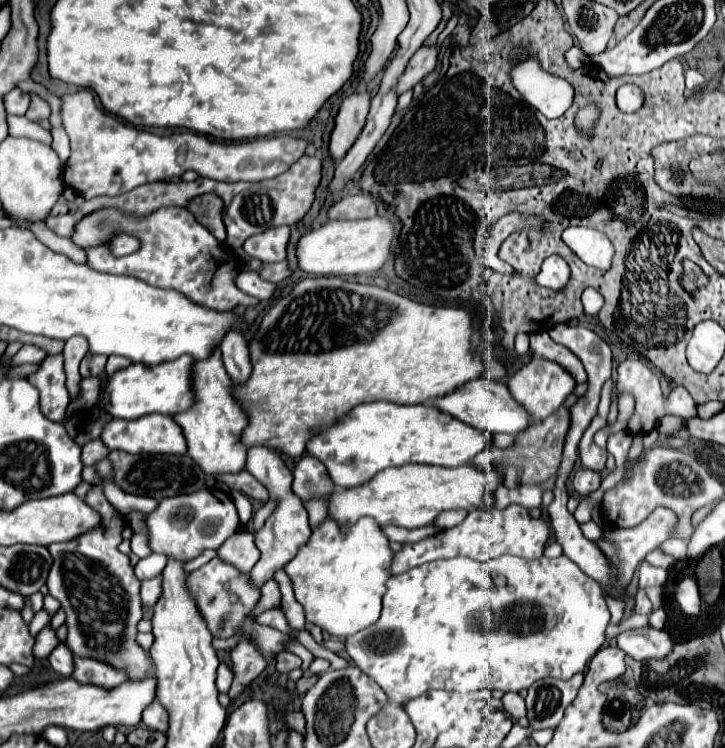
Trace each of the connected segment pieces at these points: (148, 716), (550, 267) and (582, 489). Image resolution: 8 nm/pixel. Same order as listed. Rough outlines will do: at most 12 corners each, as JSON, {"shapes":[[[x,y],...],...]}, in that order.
{"shapes":[[[154,702],[144,710],[142,724],[168,730],[168,710]],[[558,254],[544,260],[534,284],[560,290],[570,276]],[[580,468],[572,484],[588,496],[600,486],[600,474]]]}

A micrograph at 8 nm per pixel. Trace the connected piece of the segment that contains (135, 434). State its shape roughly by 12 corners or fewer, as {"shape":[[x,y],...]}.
{"shape":[[172,416],[110,420],[102,440],[132,454],[186,454]]}

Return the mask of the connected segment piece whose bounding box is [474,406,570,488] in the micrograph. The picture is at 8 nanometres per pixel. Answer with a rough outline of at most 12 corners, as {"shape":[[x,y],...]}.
{"shape":[[562,406],[516,436],[506,450],[474,458],[502,464],[506,488],[558,472],[570,410]]}

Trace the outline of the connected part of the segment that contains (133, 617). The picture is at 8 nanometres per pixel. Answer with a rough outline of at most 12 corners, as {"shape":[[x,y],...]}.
{"shape":[[94,486],[102,526],[48,546],[48,590],[80,658],[150,678],[136,642],[140,582],[124,520]]}

